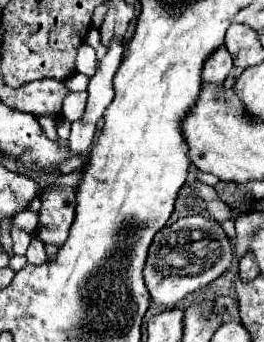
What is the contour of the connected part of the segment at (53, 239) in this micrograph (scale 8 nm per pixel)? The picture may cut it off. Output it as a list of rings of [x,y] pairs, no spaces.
[[[70,187],[54,188],[46,196],[41,196],[40,201],[42,208],[36,236],[44,244],[62,246],[74,221],[76,191]]]

